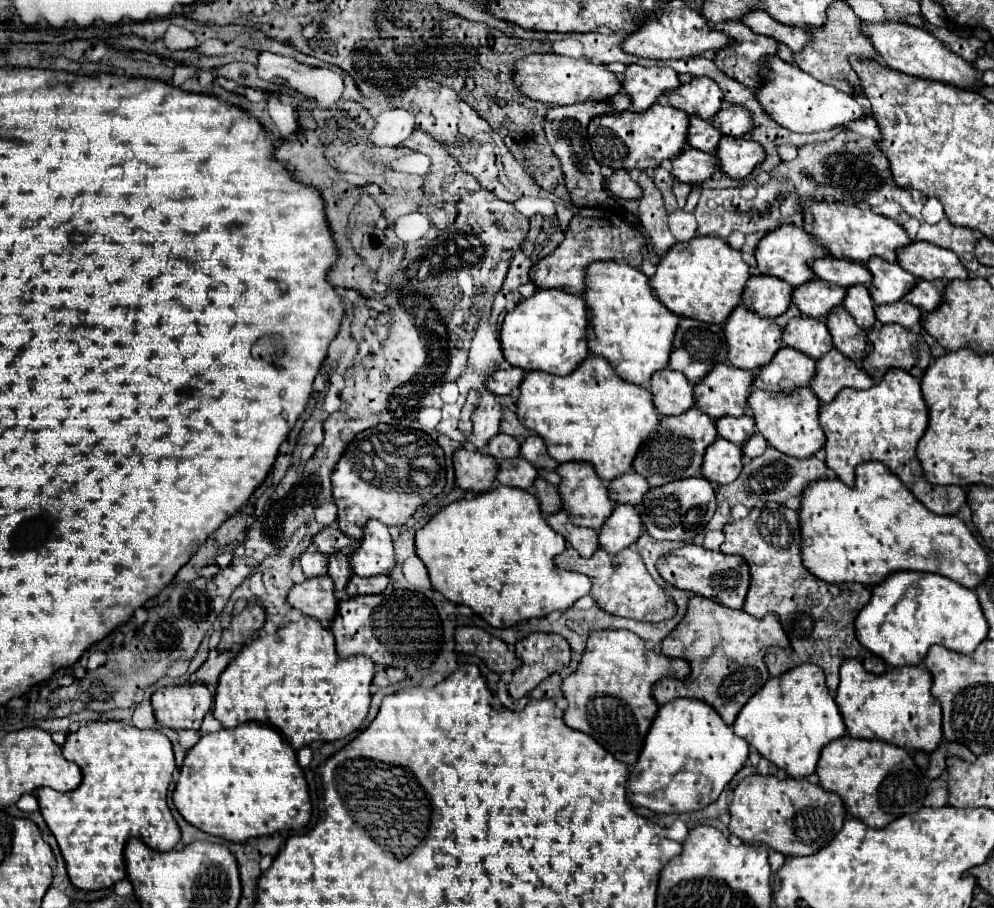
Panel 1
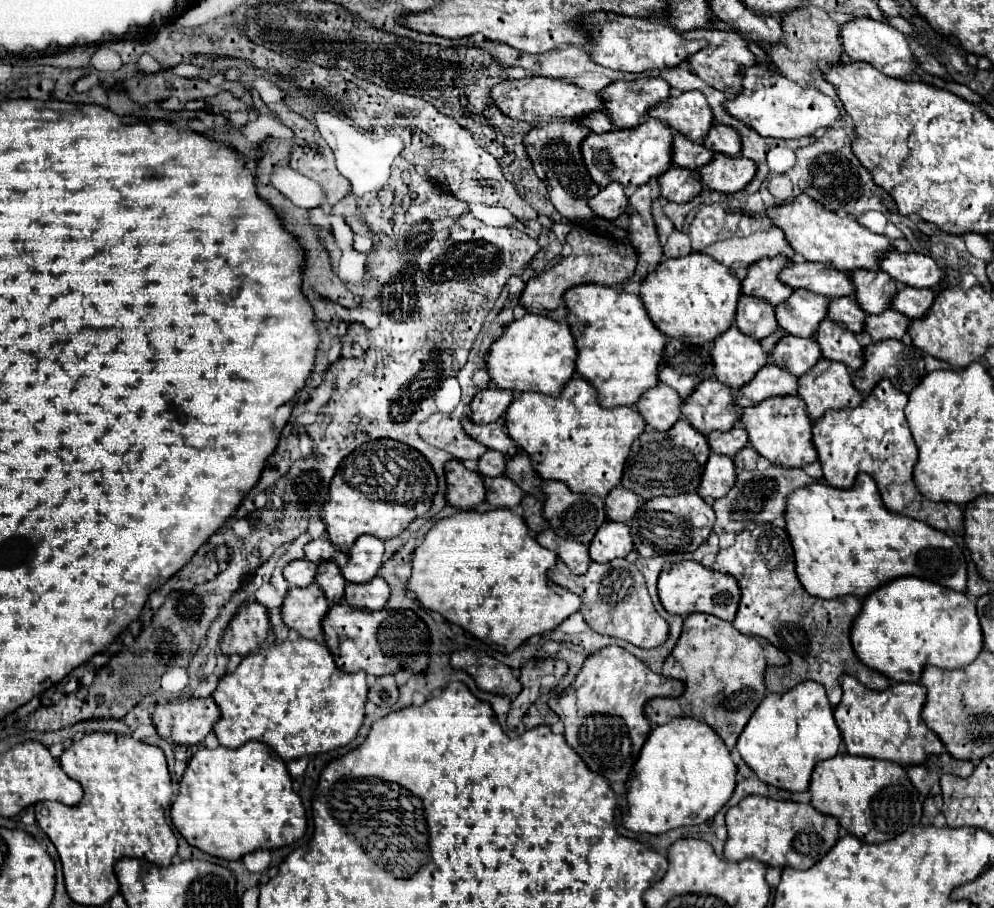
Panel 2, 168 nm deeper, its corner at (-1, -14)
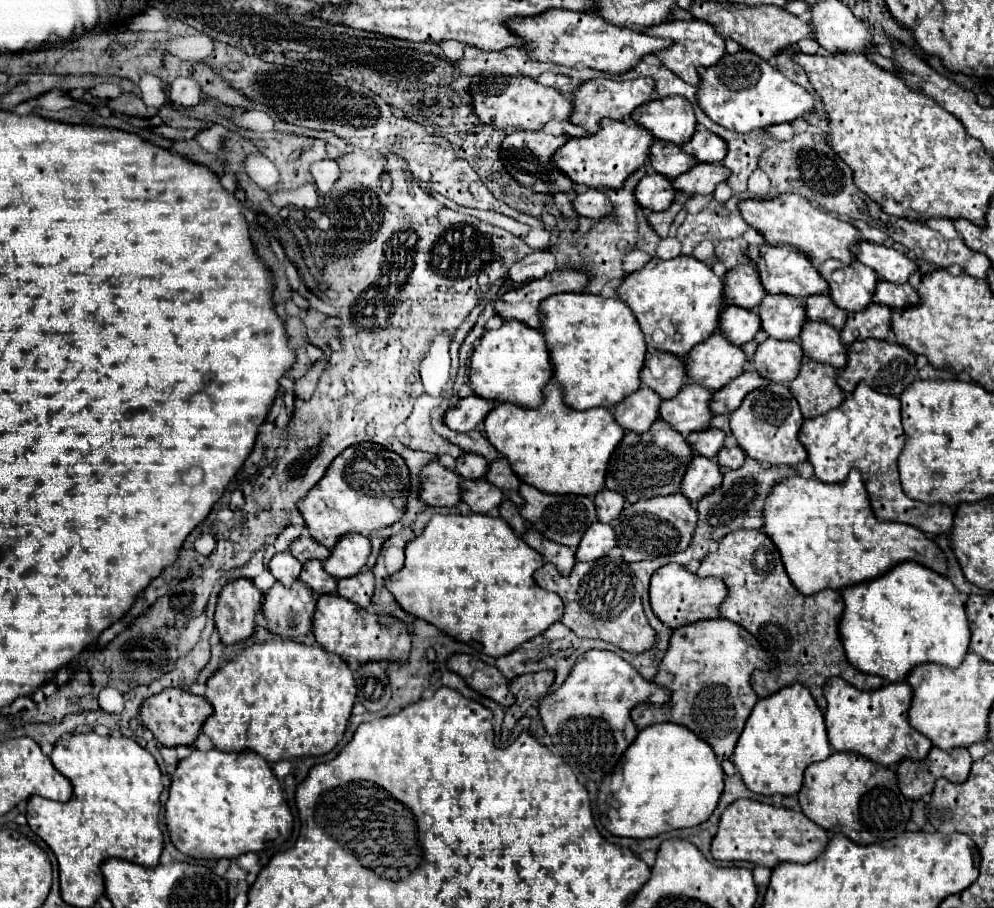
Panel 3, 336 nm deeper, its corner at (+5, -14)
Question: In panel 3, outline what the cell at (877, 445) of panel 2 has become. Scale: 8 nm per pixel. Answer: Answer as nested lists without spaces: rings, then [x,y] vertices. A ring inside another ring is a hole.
[[[860,382],[852,396],[840,404],[840,408],[834,408],[824,416],[804,420],[798,440],[808,452],[808,460],[814,466],[814,476],[822,482],[844,482],[852,468],[860,470],[870,496],[870,506],[878,520],[904,522],[934,536],[952,528],[954,512],[950,506],[928,506],[924,502],[914,502],[902,492],[898,480],[898,456],[904,448],[904,430],[900,422],[898,398],[880,394]]]

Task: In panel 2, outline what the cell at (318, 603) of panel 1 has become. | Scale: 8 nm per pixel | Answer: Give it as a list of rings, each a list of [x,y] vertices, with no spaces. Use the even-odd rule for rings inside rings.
[[[310,584],[308,588],[290,588],[282,604],[282,620],[300,636],[316,640],[322,638],[322,620],[328,610],[330,604],[318,584]]]

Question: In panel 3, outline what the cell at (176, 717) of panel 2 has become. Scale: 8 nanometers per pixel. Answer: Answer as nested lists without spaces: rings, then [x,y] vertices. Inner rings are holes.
[[[166,688],[156,696],[150,696],[142,702],[140,708],[140,720],[142,724],[152,730],[158,744],[166,748],[176,748],[180,744],[192,746],[198,738],[204,720],[212,714],[212,706],[204,696],[194,696],[182,688]]]

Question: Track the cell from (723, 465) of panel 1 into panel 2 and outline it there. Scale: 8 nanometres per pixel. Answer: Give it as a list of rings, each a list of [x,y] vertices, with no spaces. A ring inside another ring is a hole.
[[[710,454],[706,462],[706,470],[698,488],[698,494],[702,498],[722,498],[730,492],[730,488],[736,482],[736,466],[732,458],[722,454]]]

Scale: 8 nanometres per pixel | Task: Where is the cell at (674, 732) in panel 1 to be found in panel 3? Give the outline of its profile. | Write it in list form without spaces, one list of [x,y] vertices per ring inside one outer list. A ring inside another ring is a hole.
[[[652,724],[640,730],[624,752],[622,770],[622,788],[600,812],[600,822],[614,836],[642,840],[666,830],[698,826],[710,818],[724,788],[724,772],[712,748],[678,724]]]

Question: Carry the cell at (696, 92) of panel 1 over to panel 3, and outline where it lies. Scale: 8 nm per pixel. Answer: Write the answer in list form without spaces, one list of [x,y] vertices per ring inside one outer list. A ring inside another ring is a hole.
[[[682,96],[650,100],[632,112],[632,120],[648,130],[656,140],[678,146],[686,144],[696,130],[694,110]]]

